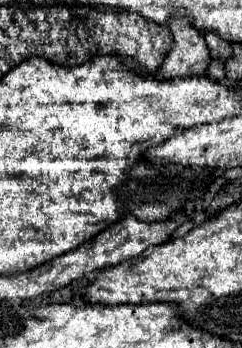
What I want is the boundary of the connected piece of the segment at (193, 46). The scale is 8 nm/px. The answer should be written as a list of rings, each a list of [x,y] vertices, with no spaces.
[[[171,18],[167,26],[173,34],[173,50],[169,50],[157,74],[161,78],[185,78],[191,76],[191,70],[197,76],[205,74],[211,56],[201,32],[189,26],[185,18]]]

